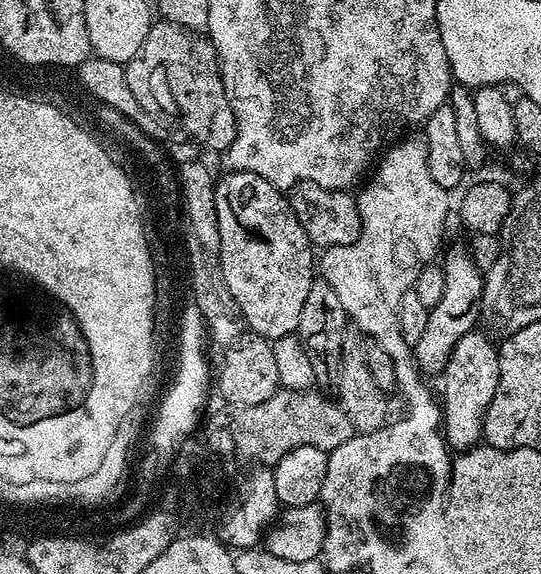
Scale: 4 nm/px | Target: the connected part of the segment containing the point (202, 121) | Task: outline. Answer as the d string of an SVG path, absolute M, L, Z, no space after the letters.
M164 19L156 20L145 35L145 43L141 43L141 51L125 68L129 91L145 111L177 123L192 142L204 145L203 149L212 154L222 154L231 146L237 123L210 37Z

